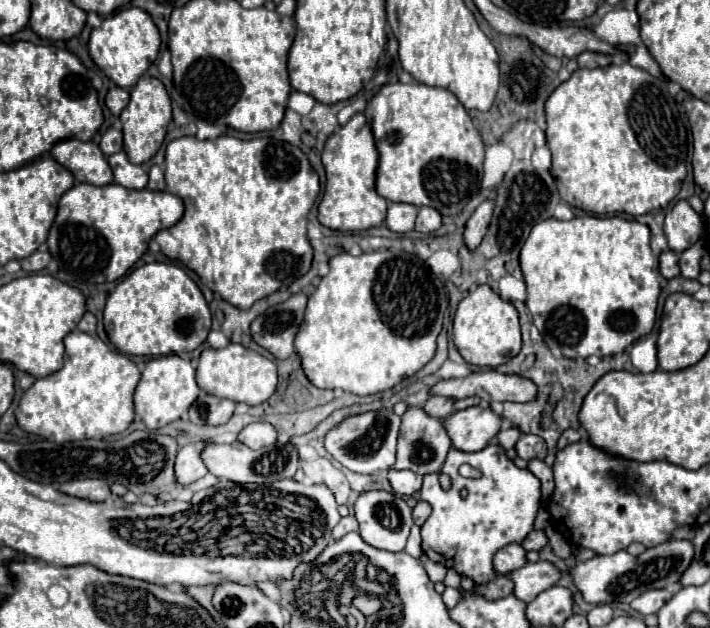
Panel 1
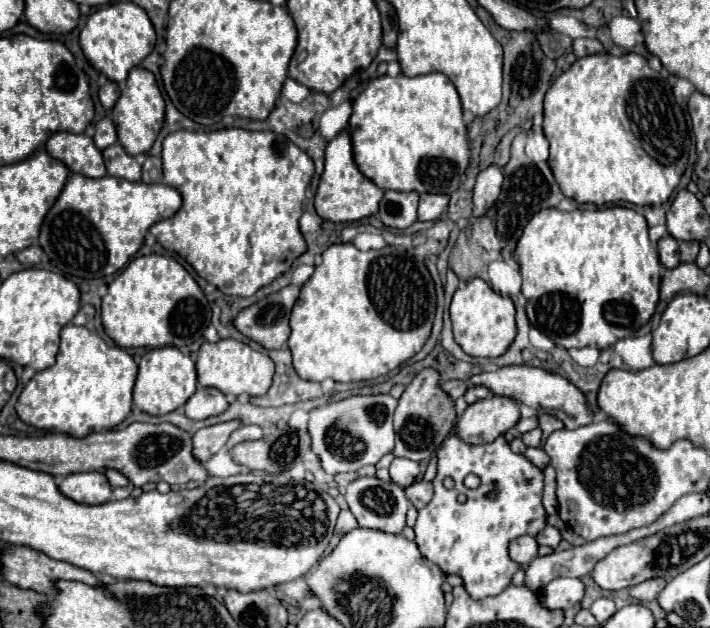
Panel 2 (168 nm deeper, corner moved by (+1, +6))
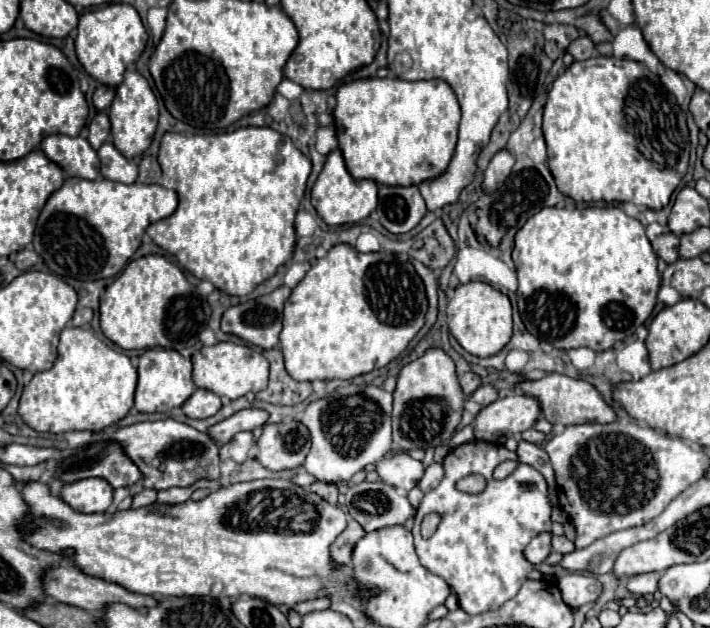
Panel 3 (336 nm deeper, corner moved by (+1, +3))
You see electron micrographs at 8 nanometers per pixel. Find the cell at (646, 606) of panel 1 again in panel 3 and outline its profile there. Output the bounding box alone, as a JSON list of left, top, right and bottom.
[626,571,660,597]

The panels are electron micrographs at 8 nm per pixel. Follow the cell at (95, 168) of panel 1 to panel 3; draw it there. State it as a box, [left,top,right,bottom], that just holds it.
[40,135,100,179]

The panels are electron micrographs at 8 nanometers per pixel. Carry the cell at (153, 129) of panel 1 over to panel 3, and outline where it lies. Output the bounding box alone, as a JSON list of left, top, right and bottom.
[110,69,158,159]

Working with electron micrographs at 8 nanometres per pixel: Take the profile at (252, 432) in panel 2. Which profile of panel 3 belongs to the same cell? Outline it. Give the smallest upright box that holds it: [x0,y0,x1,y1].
[220,431,254,463]

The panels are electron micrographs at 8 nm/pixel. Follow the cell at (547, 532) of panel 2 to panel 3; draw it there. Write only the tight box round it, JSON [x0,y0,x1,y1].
[552,537,576,555]

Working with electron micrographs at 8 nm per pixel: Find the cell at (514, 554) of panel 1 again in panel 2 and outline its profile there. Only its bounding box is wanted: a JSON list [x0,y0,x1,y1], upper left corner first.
[508,536,538,566]

